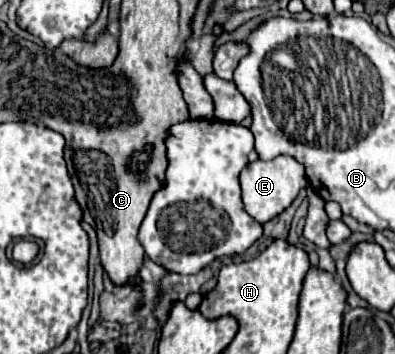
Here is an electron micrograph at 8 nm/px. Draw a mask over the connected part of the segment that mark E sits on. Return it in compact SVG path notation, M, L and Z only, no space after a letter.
M279 155L271 161L257 159L241 171L241 189L243 189L245 211L259 223L267 223L269 219L283 213L305 185L307 185L307 179L305 179L303 165L297 163L289 155Z

